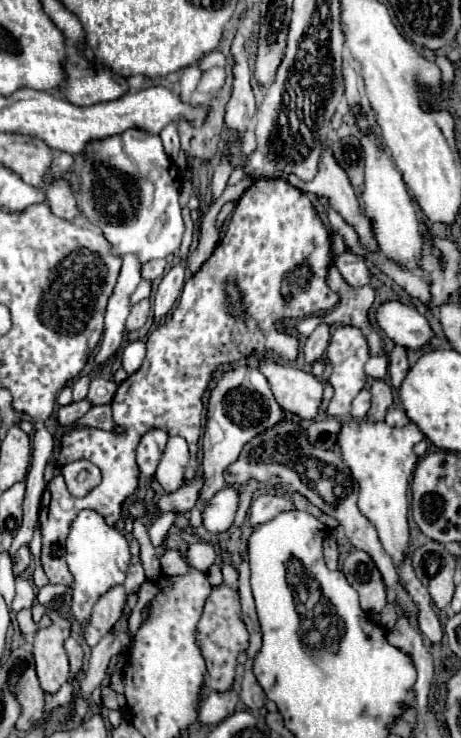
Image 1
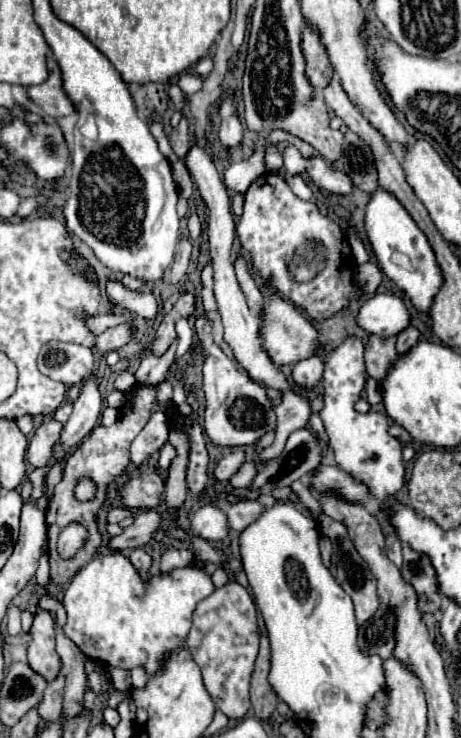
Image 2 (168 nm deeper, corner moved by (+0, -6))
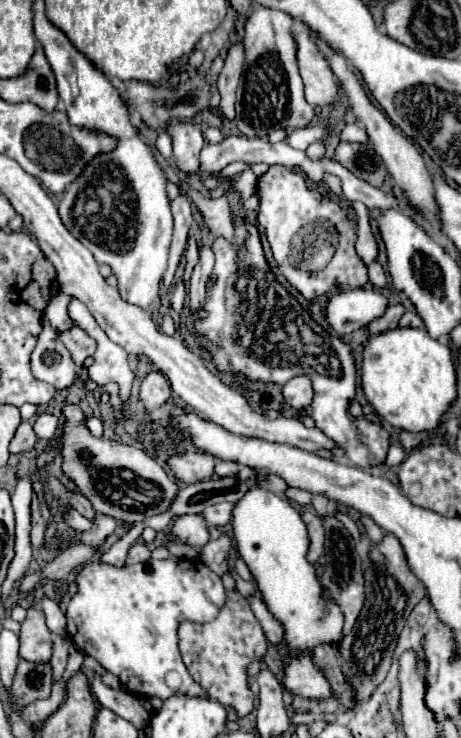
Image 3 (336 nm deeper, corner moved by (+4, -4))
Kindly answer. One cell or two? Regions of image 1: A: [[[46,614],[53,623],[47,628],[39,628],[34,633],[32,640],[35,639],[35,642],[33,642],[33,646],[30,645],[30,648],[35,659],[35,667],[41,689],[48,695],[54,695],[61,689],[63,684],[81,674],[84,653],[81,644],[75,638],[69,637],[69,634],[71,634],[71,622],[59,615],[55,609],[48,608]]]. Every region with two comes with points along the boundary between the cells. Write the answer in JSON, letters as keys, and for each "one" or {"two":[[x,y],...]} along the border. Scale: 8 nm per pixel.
{"A":{"two":[[68,637],[63,641],[63,647],[68,659],[69,671],[73,676]]}}

